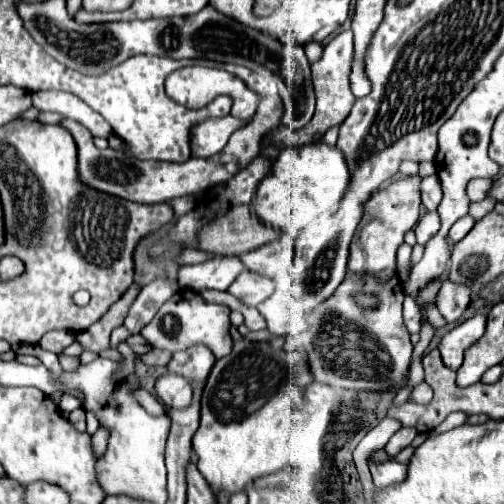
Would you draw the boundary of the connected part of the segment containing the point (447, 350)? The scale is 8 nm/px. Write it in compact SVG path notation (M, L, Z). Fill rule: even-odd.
M476 314L474 318L458 324L454 330L450 330L438 346L444 364L450 370L458 370L464 362L464 352L472 344L476 344L484 336L484 332L486 332L486 316L482 316L482 314Z

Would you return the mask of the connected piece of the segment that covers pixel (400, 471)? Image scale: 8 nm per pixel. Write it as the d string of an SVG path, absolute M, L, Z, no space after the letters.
M370 455L366 460L369 470L372 472L372 480L374 480L376 490L384 490L388 486L400 484L400 482L404 482L404 478L408 474L408 464L388 460L386 464L376 466L376 463L372 462Z

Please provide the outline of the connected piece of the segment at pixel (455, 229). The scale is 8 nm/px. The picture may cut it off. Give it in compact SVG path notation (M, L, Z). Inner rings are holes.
M462 216L460 220L456 220L454 224L452 224L452 228L450 228L450 238L454 240L454 242L460 242L472 228L474 228L474 218L472 216Z

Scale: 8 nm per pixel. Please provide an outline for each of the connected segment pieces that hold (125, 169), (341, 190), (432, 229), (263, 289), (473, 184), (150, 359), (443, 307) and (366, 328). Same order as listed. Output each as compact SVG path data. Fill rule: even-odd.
M64 119L62 126L74 136L78 142L78 168L80 176L86 180L86 184L92 184L94 188L132 200L140 204L158 204L166 202L172 198L180 196L190 196L190 194L200 194L202 190L208 190L212 186L224 184L230 180L252 156L260 152L260 142L262 138L250 138L246 128L240 128L240 132L234 132L232 138L226 144L226 158L224 154L212 156L212 158L190 158L186 162L158 162L158 160L136 160L128 152L122 150L98 150L92 142L92 134L78 122L72 122L70 119Z
M316 142L300 148L284 148L284 152L274 162L270 174L260 182L252 210L262 222L294 236L304 226L308 226L316 216L320 216L336 202L340 202L340 198L348 190L348 184L350 184L348 162L344 158L344 152L338 150L336 146Z
M426 212L426 214L418 220L418 224L416 224L416 228L414 228L418 244L428 242L432 236L436 236L438 230L440 230L440 216L438 216L438 212Z
M244 270L236 278L236 282L228 288L228 292L234 298L238 298L244 306L256 308L260 302L264 302L274 292L274 280L270 280L268 276L260 276L260 274L252 274Z
M476 178L476 180L470 180L470 182L468 182L466 194L468 194L468 198L470 198L472 202L484 200L490 186L492 186L492 178Z
M150 350L150 352L146 352L146 354L142 354L140 356L140 362L142 364L146 364L146 366L166 366L168 364L168 360L170 360L170 352L160 352L160 350Z
M446 282L442 286L442 292L436 298L436 308L446 318L446 322L456 322L462 318L462 314L470 306L470 302L472 302L470 288Z
M348 276L332 300L320 304L320 308L308 316L308 330L300 336L286 338L286 350L292 352L300 348L306 352L316 382L376 394L400 390L408 382L412 362L412 344L402 320L402 302L404 290L398 276L394 276L386 288L380 288L372 276ZM358 290L380 296L380 304L374 310L360 308L352 300Z

